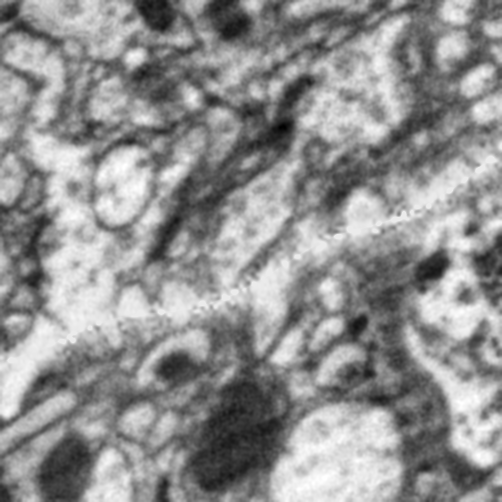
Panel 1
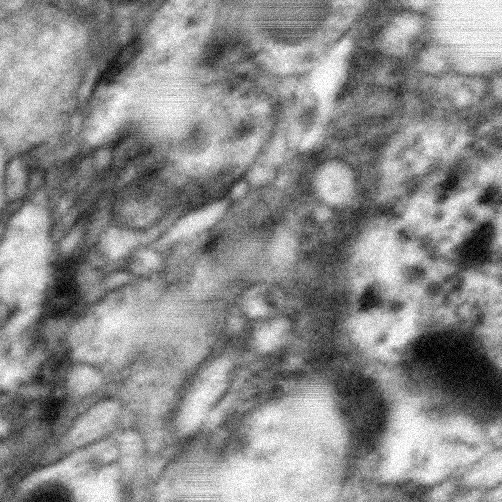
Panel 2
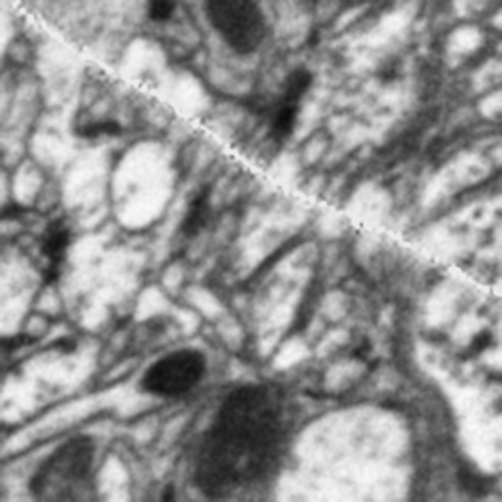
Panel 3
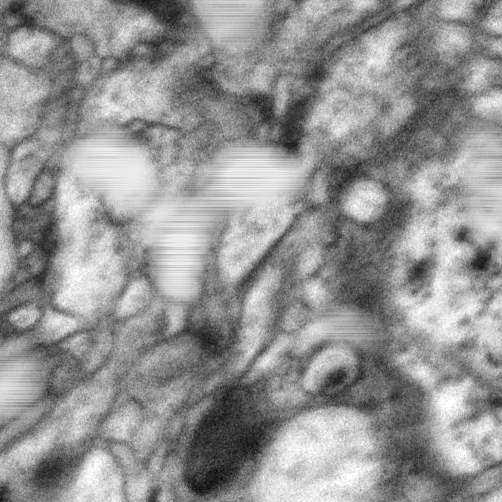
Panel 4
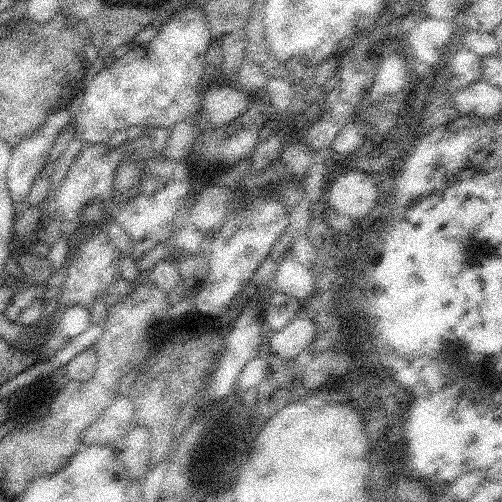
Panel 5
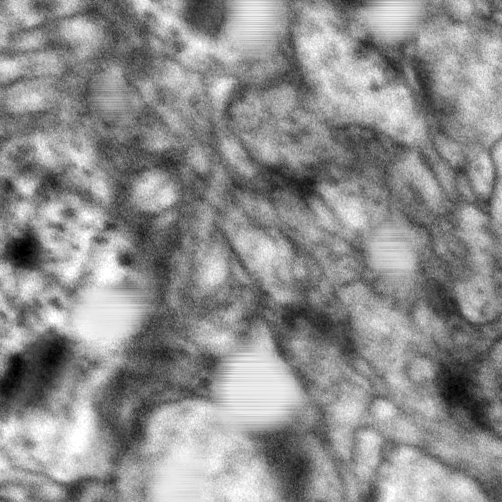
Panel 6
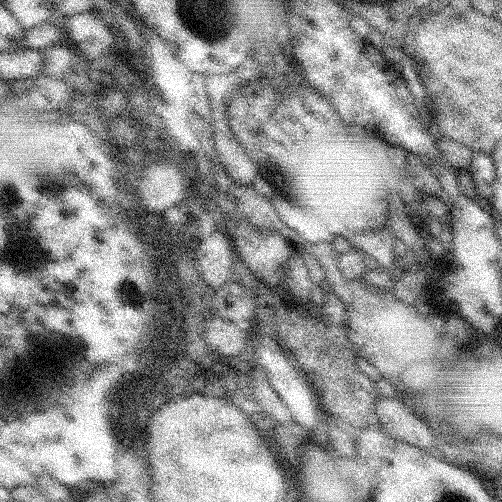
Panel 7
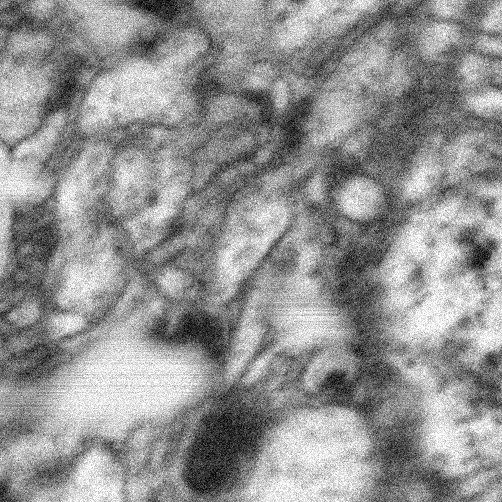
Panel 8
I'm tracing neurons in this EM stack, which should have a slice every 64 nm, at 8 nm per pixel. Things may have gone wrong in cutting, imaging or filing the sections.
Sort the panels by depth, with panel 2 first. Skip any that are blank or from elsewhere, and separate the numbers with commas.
2, 7, 6, 5, 8, 4, 1, 3

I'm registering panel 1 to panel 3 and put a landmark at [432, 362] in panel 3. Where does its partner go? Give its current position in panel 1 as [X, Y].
[433, 353]

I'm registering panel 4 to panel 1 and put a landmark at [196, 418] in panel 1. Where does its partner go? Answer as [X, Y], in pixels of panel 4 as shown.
[187, 422]

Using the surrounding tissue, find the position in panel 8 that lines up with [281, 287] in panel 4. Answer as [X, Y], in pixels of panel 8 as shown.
[281, 287]

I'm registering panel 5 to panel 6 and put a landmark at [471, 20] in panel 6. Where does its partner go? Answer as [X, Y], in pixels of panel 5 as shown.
[30, 20]

